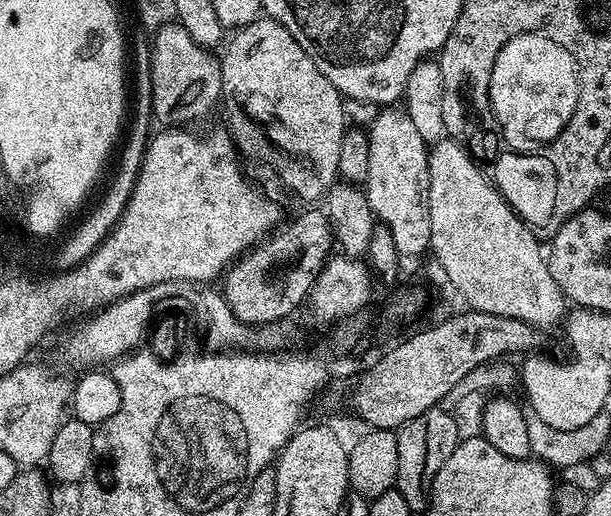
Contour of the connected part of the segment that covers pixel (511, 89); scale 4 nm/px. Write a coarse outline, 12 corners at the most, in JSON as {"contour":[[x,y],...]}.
{"contour":[[548,30],[508,34],[486,77],[506,142],[537,153],[574,114],[577,60]]}

